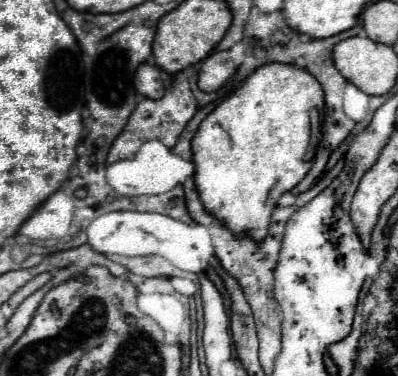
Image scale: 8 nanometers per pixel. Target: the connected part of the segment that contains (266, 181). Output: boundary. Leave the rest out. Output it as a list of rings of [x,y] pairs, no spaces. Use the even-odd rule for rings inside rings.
[[[268,62],[256,68],[240,84],[240,88],[222,104],[218,104],[200,124],[200,130],[192,140],[196,188],[206,210],[220,218],[236,236],[252,236],[256,242],[260,242],[268,234],[270,214],[278,204],[278,198],[292,190],[310,170],[316,152],[308,114],[310,108],[324,108],[324,92],[320,82],[308,74],[308,70],[296,64]]]

